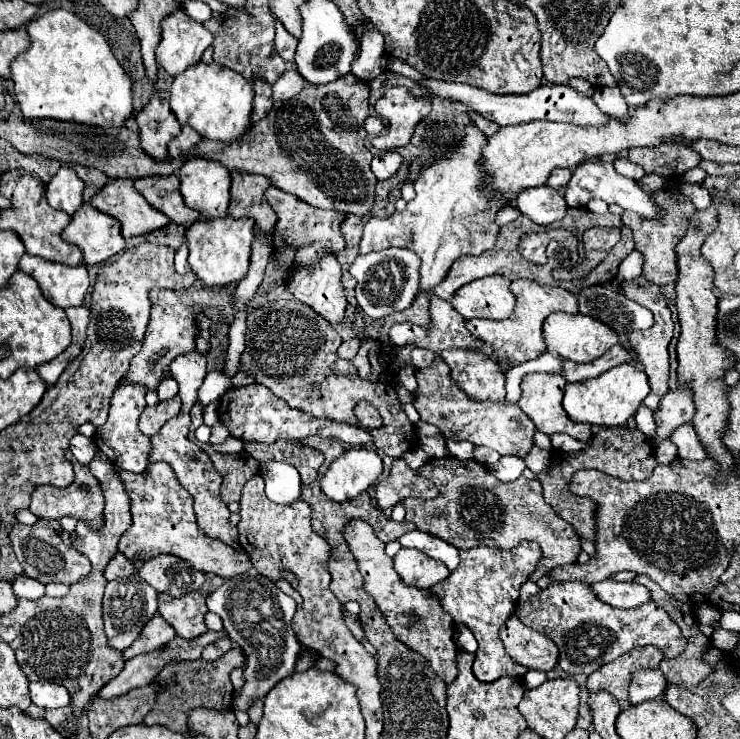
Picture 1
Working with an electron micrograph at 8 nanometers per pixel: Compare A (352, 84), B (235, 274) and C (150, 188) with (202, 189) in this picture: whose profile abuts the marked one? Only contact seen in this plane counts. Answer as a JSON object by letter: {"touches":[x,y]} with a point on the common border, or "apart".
{"A":{"touches":[212,160]},"B":{"touches":[214,218]},"C":{"touches":[184,199]}}

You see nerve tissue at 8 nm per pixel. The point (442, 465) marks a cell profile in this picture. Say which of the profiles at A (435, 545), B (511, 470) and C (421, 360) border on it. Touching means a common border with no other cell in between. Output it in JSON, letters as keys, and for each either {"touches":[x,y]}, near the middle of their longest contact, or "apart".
{"A":{"touches":[428,532]},"B":{"touches":[498,478]},"C":"apart"}

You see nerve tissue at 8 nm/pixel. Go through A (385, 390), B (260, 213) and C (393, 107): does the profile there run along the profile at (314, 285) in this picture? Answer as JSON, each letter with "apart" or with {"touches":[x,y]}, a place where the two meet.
{"A":{"touches":[315,311]},"B":"apart","C":"apart"}

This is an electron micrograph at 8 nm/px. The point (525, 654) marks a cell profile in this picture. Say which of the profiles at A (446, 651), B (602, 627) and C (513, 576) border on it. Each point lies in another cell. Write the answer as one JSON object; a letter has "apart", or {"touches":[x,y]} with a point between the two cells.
{"A":"apart","B":{"touches":[541,633]},"C":{"touches":[506,649]}}

